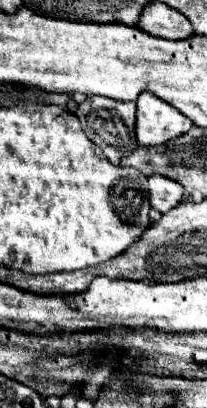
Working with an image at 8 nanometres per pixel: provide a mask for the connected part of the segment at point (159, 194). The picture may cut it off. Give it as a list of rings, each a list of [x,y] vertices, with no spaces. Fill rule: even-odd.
[[[150,176],[148,178],[148,192],[150,192],[150,204],[158,212],[166,214],[170,208],[182,202],[184,188],[176,180],[170,180],[166,176]]]

